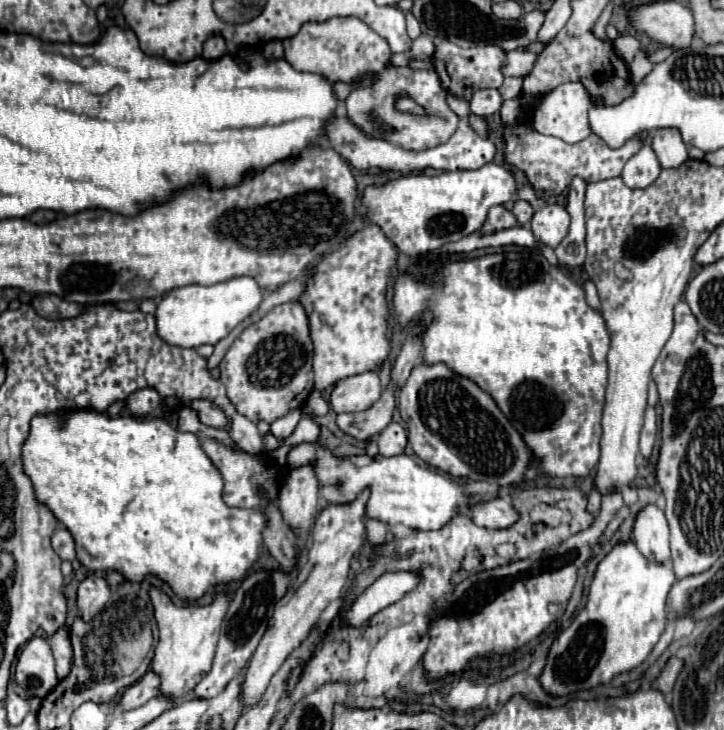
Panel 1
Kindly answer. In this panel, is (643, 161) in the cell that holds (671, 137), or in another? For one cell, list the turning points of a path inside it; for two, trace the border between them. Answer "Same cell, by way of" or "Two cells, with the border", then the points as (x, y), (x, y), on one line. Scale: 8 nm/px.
Two cells, with the border (648, 140), (650, 142), (650, 146), (653, 148), (654, 154), (657, 155), (657, 159), (659, 159), (659, 163), (661, 163), (662, 169)

